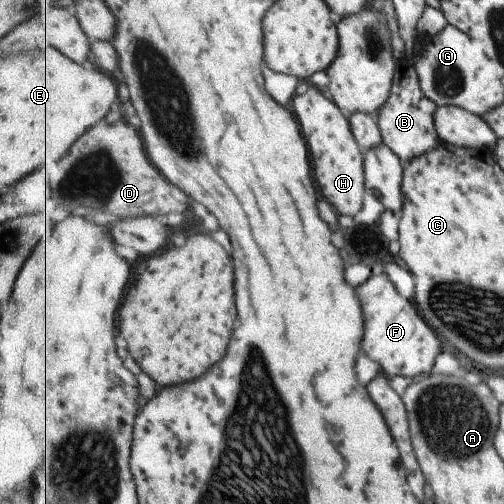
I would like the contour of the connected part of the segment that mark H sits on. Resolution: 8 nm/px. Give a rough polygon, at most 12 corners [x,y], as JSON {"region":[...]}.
{"region":[[307,83],[293,100],[323,196],[355,216],[363,152],[333,99]]}

